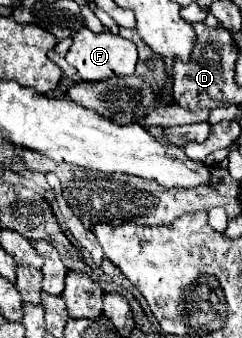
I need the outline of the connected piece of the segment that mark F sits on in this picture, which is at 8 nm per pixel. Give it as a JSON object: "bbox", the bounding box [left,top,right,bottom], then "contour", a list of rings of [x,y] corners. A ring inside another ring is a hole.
{"bbox":[68,27,138,81],"contour":[[[80,27],[70,37],[72,37],[70,53],[74,55],[74,59],[68,59],[68,63],[78,69],[80,79],[102,81],[102,79],[108,79],[114,75],[132,75],[134,73],[136,61],[138,61],[138,49],[132,41],[128,41],[120,35],[112,35],[112,33],[94,33],[88,27]]]}

